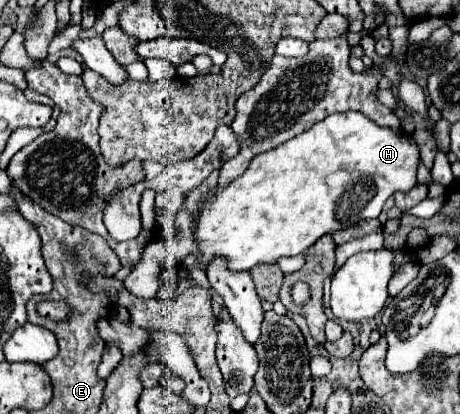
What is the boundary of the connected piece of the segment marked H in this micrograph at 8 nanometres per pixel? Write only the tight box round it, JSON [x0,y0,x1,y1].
[196,112,420,270]

